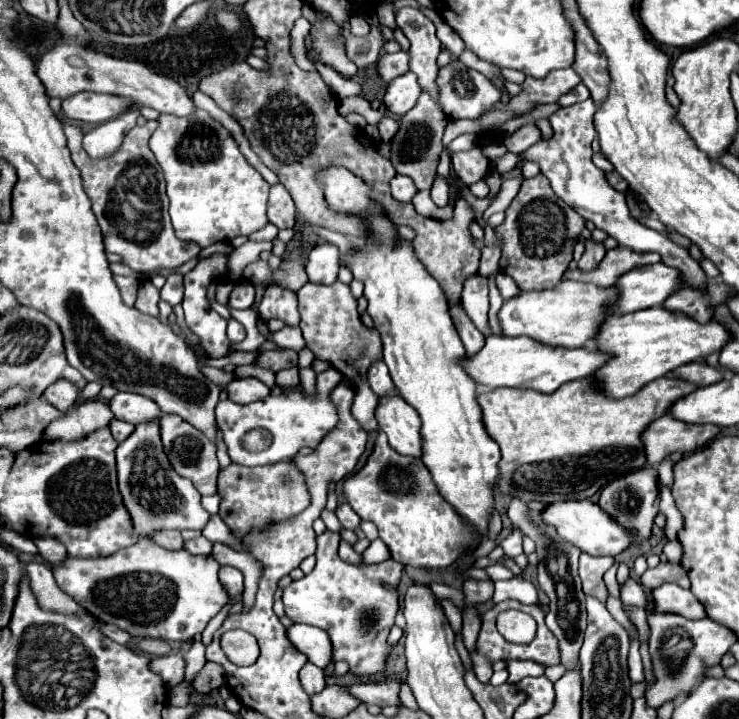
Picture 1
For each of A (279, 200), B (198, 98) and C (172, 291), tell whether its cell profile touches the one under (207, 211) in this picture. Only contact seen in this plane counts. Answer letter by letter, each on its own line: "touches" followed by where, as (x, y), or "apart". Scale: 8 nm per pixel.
A: touches (266, 204)
B: touches (237, 144)
C: apart

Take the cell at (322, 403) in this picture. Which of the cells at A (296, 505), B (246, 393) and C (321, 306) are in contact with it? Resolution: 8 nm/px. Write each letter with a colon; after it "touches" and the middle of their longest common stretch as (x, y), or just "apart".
A: touches (261, 465)
B: touches (249, 402)
C: touches (337, 370)

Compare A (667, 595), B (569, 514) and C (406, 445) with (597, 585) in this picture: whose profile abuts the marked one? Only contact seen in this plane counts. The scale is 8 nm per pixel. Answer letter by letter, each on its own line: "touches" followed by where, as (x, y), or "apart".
A: apart
B: touches (597, 556)
C: apart

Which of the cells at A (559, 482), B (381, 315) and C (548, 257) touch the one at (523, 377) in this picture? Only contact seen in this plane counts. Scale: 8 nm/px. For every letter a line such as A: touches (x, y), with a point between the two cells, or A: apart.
A: touches (533, 388)
B: touches (466, 372)
C: apart

